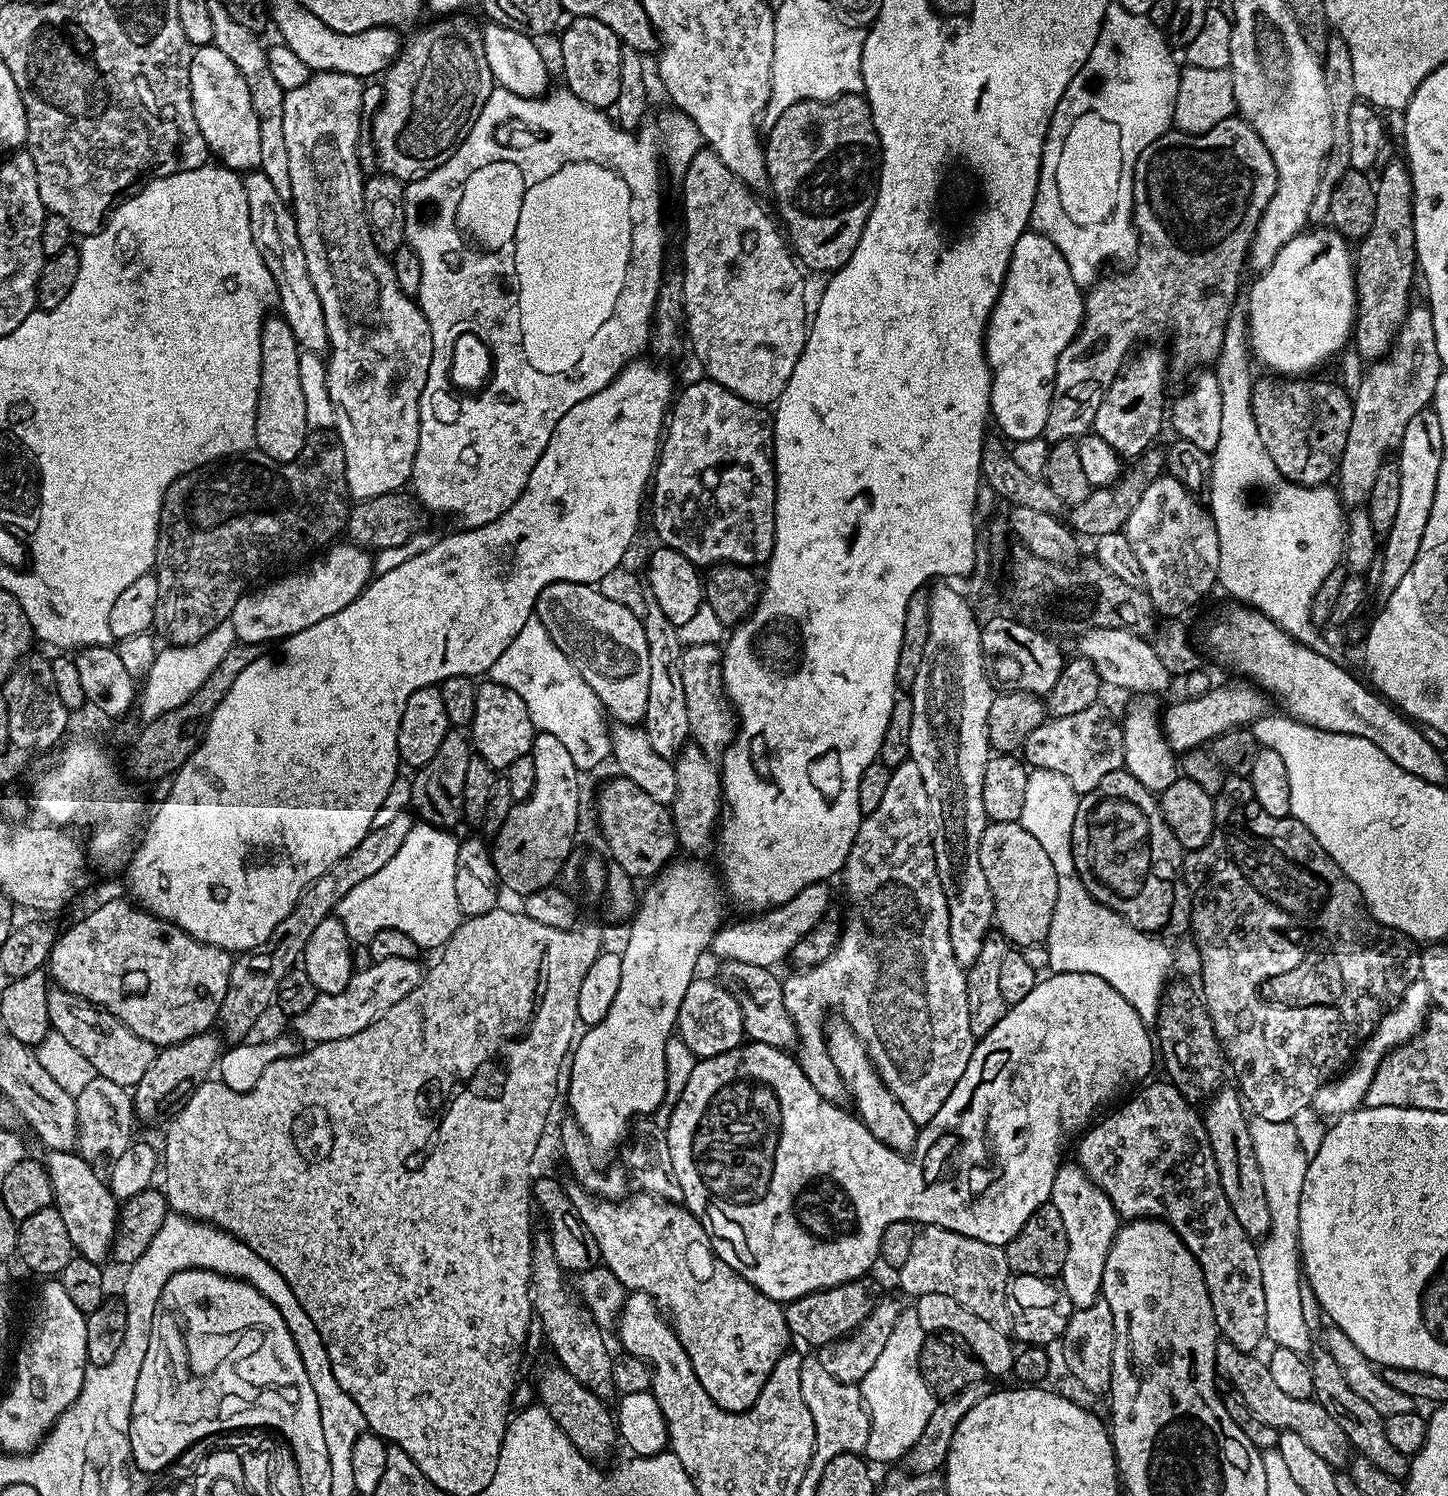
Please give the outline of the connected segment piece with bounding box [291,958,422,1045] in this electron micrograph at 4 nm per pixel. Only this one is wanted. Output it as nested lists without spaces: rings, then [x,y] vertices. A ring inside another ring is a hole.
[[[386,958],[377,960],[366,970],[353,971],[350,982],[346,982],[346,990],[338,990],[338,994],[319,993],[311,1006],[306,1006],[302,1014],[291,1021],[291,1031],[301,1041],[309,1045],[330,1042],[338,1038],[350,1038],[350,1034],[358,1034],[358,1030],[366,1030],[370,1022],[374,1022],[390,1006],[402,1002],[414,986],[422,979],[422,967],[419,959]]]

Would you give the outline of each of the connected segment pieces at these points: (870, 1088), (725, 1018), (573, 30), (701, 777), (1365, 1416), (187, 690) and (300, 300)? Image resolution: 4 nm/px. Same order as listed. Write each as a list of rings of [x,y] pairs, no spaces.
[[[832,1019],[826,1024],[830,1062],[834,1062],[850,1100],[852,1096],[853,1102],[856,1103],[855,1115],[860,1117],[866,1130],[870,1130],[870,1134],[874,1134],[874,1138],[878,1138],[878,1142],[882,1142],[885,1148],[905,1154],[911,1153],[916,1147],[918,1135],[918,1126],[914,1118],[910,1118],[910,1114],[906,1114],[906,1106],[902,1106],[902,1102],[898,1102],[898,1098],[890,1094],[890,1090],[884,1085],[878,1070],[872,1064],[872,1059],[868,1057],[866,1046],[854,1034],[852,1027],[844,1020]]]
[[[697,978],[690,982],[686,998],[682,998],[678,1010],[676,1032],[697,1058],[726,1054],[740,1047],[746,1040],[742,1026],[742,1010],[738,1002],[715,979]]]
[[[578,16],[567,21],[568,29],[560,36],[560,64],[564,67],[563,83],[577,96],[583,104],[590,105],[591,108],[608,110],[615,105],[618,98],[618,70],[620,69],[620,50],[622,41],[606,22],[598,22],[598,18],[586,18]]]
[[[688,742],[674,758],[676,765],[676,793],[670,805],[676,838],[681,849],[700,852],[708,843],[713,843],[714,833],[722,815],[722,789],[720,774],[713,761],[695,744]]]
[[[1322,1346],[1313,1347],[1310,1356],[1313,1374],[1312,1396],[1322,1406],[1322,1410],[1326,1410],[1330,1418],[1341,1427],[1342,1432],[1347,1436],[1348,1443],[1355,1451],[1364,1455],[1386,1474],[1401,1480],[1405,1479],[1411,1468],[1411,1461],[1387,1440],[1384,1416],[1350,1388],[1350,1382],[1346,1382],[1338,1362],[1334,1362],[1334,1358],[1330,1358],[1330,1354]]]
[[[231,622],[220,624],[206,638],[198,638],[198,642],[193,644],[173,644],[164,646],[156,653],[153,664],[150,666],[146,677],[142,682],[142,693],[138,702],[138,712],[140,708],[141,721],[147,722],[166,714],[166,710],[174,710],[214,674],[214,666],[230,654],[230,650],[237,643],[236,631]]]
[[[249,170],[243,173],[242,179],[246,206],[250,206],[250,234],[276,283],[279,311],[290,330],[294,330],[294,338],[305,353],[327,353],[326,318],[322,318],[322,302],[318,302],[318,290],[314,290],[310,270],[306,270],[306,254],[302,254],[302,242],[298,242],[298,226],[289,201],[274,190],[264,172]]]

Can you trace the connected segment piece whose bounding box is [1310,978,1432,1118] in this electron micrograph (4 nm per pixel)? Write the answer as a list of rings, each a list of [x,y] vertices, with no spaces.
[[[1419,978],[1413,979],[1407,990],[1400,995],[1394,1007],[1380,1019],[1376,1031],[1360,1045],[1347,1071],[1323,1084],[1318,1090],[1318,1094],[1314,1094],[1310,1105],[1311,1111],[1321,1112],[1324,1116],[1332,1116],[1331,1118],[1339,1118],[1352,1112],[1355,1108],[1361,1107],[1366,1090],[1384,1057],[1393,1048],[1407,1044],[1413,1036],[1419,1033],[1424,1026],[1424,1020],[1428,1017],[1431,1004],[1432,991],[1428,989],[1426,982]]]

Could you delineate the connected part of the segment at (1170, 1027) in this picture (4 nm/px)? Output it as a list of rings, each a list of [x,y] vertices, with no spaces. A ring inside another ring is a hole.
[[[1169,983],[1160,998],[1160,1009],[1156,1015],[1154,1036],[1158,1041],[1158,1056],[1164,1059],[1164,1072],[1167,1079],[1188,1099],[1189,1104],[1196,1106],[1207,1101],[1221,1087],[1224,1072],[1226,1076],[1226,1061],[1223,1051],[1214,1034],[1214,1026],[1208,1017],[1208,1011],[1204,1005],[1204,997],[1195,987],[1188,984]]]

